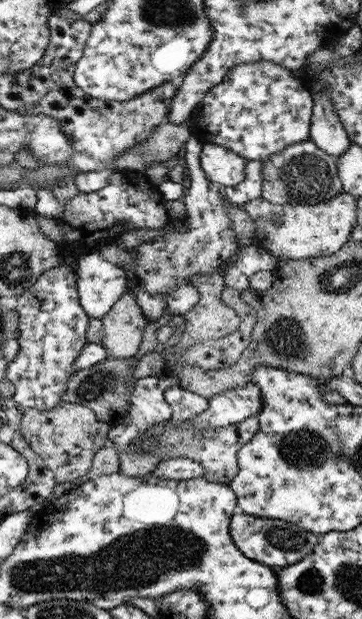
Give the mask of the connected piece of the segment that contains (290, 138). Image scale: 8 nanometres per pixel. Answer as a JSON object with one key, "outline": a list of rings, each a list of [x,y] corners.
{"outline":[[[271,61],[240,64],[228,72],[223,82],[207,91],[203,102],[193,111],[191,125],[188,128],[192,136],[199,139],[201,145],[219,144],[249,161],[269,161],[269,157],[285,151],[305,140],[311,140],[312,111],[315,99],[311,90],[313,78],[297,77],[297,72]]]}

